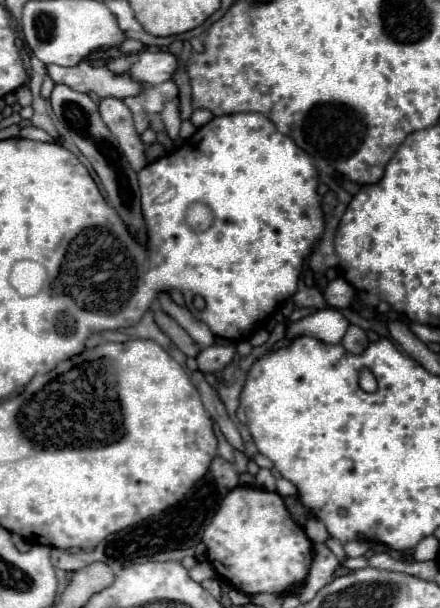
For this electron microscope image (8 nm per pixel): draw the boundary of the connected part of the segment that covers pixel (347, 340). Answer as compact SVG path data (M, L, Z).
M350 326L346 336L342 338L342 346L350 352L350 354L362 354L368 346L368 338L366 338L366 332L358 326Z

